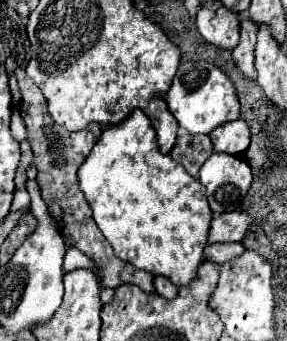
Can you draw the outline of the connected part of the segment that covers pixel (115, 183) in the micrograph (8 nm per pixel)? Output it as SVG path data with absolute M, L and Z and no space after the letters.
M141 109L103 131L93 153L89 153L79 169L79 185L93 209L97 227L119 259L153 275L163 275L179 287L189 285L195 279L197 269L203 263L203 249L207 247L211 227L211 209L205 197L205 187L193 179L183 165L175 163L171 155L163 155L159 151L155 129Z

